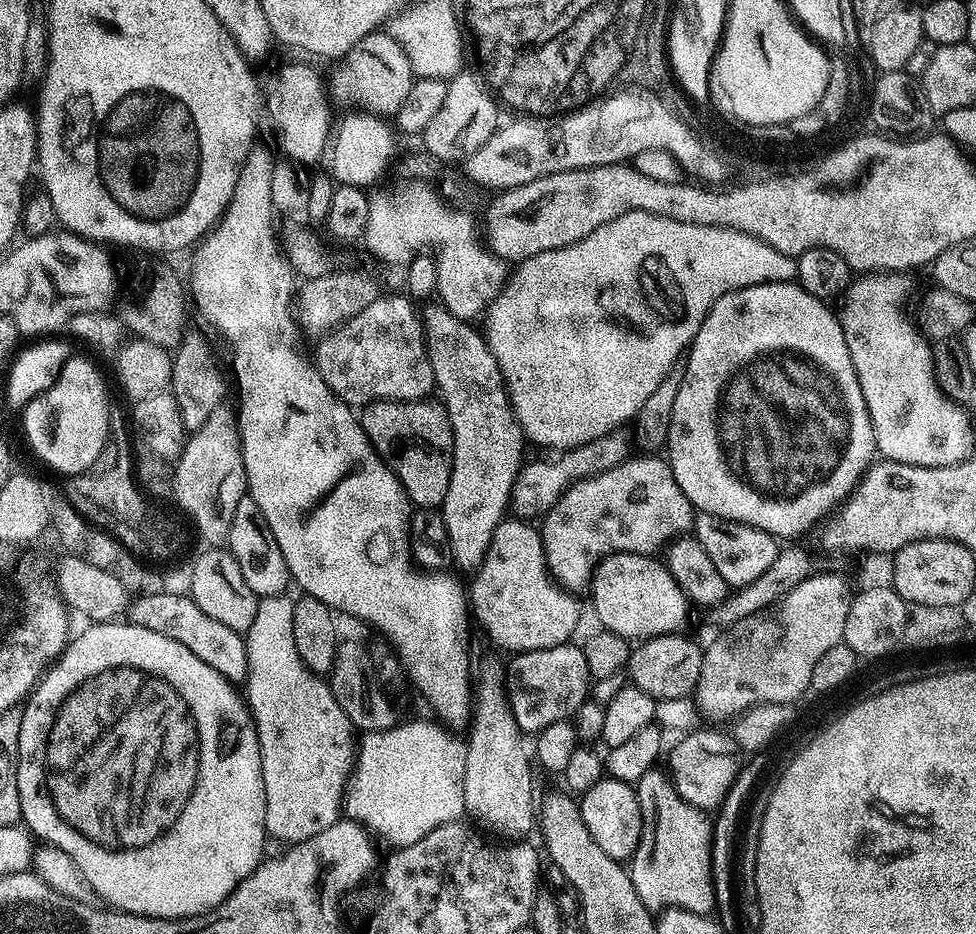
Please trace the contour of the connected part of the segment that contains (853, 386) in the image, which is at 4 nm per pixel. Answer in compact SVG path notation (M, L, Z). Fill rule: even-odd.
M796 282L750 286L734 290L718 298L718 302L714 302L712 311L702 322L686 353L686 374L682 378L682 387L678 389L678 399L674 401L674 414L670 414L670 430L666 445L668 465L672 468L678 486L682 486L682 494L686 494L697 513L714 514L723 520L754 526L766 534L788 542L791 541L788 540L791 536L802 535L828 511L831 513L843 504L852 495L864 473L872 467L877 455L874 426L866 410L866 398L862 398L862 386L858 386L854 362L850 362L850 350L846 350L846 338L842 334L840 317L833 309L831 312L828 308L831 307L825 301L814 298L814 294L810 294ZM744 396L749 396L748 416L752 419L749 424L744 424ZM744 452L749 452L752 456L761 456L764 460L744 460Z

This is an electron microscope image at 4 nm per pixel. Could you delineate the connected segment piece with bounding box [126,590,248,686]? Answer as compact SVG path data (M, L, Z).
M165 590L162 594L146 594L137 596L129 603L126 616L131 623L142 626L146 630L154 630L158 634L166 634L174 638L174 642L182 642L186 650L198 654L206 666L214 666L218 674L240 686L248 679L248 655L244 645L245 637L239 632L230 630L223 622L210 618L198 606L198 602L192 600L191 595L179 596L172 590Z

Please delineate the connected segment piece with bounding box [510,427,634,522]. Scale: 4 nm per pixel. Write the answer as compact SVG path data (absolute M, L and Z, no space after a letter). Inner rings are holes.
M627 427L615 428L594 442L586 442L577 448L570 448L559 453L560 460L541 458L533 464L524 464L517 480L513 483L510 508L519 519L525 522L535 521L547 516L548 512L562 498L564 491L578 480L587 476L597 476L622 462L631 460L634 455L634 436Z

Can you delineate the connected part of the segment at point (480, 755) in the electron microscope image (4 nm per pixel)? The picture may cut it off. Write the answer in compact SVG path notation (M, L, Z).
M495 651L486 652L475 659L474 662L474 693L473 693L473 718L470 722L470 729L468 734L470 738L467 737L467 756L466 756L466 769L463 775L463 800L465 813L470 817L472 816L472 821L483 833L490 835L491 837L512 842L515 840L523 839L532 828L534 828L536 822L536 794L532 792L532 772L530 766L532 767L532 762L528 753L526 754L525 748L522 746L522 733L520 727L517 724L517 720L514 718L513 708L509 704L508 698L508 675L507 675L507 663L502 659L500 660L496 655Z

